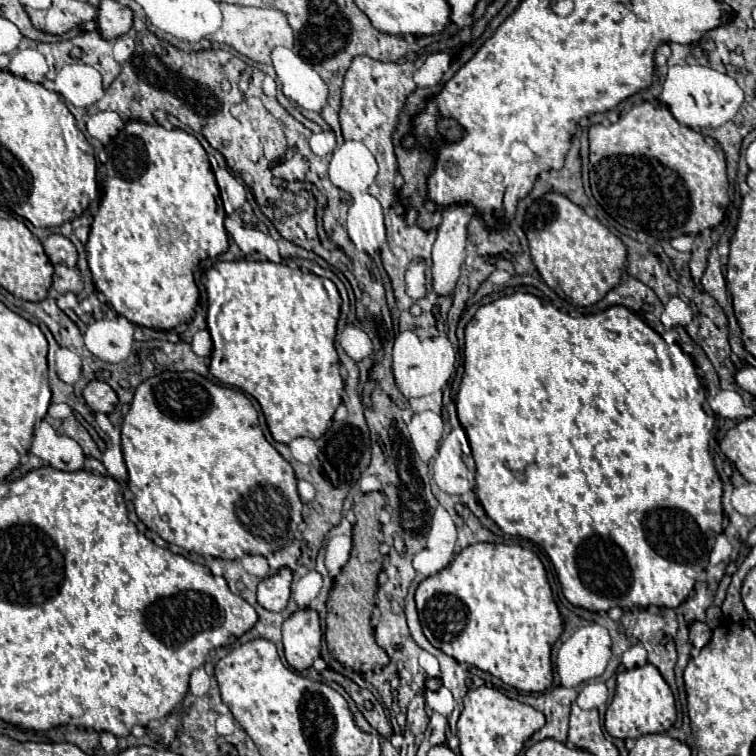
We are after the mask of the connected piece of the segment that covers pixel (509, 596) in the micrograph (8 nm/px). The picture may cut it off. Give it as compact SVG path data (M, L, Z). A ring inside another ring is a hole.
M476 543L460 551L454 561L440 573L424 579L416 589L416 605L426 639L458 663L478 667L506 685L520 691L540 693L552 685L550 651L562 635L562 617L552 599L552 589L546 579L542 561L532 549L520 545Z

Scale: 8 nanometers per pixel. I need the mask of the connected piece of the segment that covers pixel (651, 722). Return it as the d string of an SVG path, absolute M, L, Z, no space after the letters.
M646 663L644 667L618 673L616 693L614 693L614 699L608 705L608 711L604 717L606 731L612 737L636 739L646 733L666 733L674 725L674 721L676 721L674 695L654 665Z

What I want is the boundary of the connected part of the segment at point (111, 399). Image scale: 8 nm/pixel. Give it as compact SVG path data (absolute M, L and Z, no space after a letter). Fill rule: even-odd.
M90 381L86 387L84 387L84 399L86 399L86 405L94 411L94 413L112 413L116 403L118 403L118 397L114 393L114 389L104 383L104 381Z

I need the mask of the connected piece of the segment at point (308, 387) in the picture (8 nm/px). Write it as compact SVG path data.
M240 259L214 263L204 277L204 287L208 291L208 331L214 343L210 373L260 403L268 429L278 443L290 443L296 437L322 437L344 391L340 359L334 347L342 305L336 285L314 273L292 269L286 263Z

